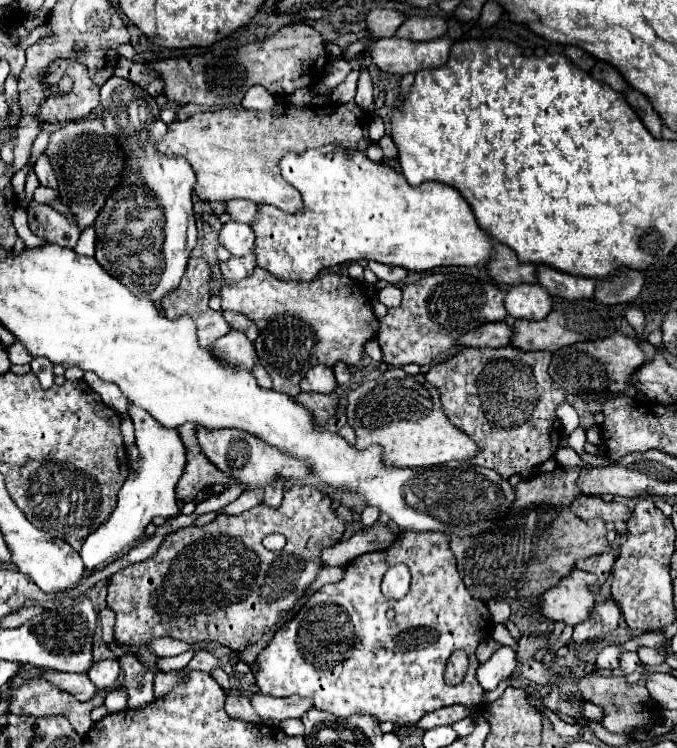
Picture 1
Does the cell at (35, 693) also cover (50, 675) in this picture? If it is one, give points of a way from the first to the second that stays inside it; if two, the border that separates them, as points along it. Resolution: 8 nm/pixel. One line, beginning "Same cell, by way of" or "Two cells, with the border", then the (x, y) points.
Two cells, with the border (42, 679), (55, 684), (66, 692), (70, 692), (70, 694), (73, 694), (82, 702), (89, 702), (95, 699), (98, 690)

